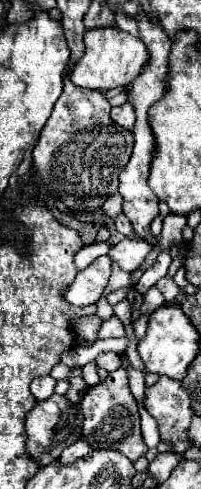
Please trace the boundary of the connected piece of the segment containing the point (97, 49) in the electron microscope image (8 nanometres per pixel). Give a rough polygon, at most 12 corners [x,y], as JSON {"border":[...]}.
{"border":[[88,30],[70,80],[80,88],[128,88],[148,62],[140,38]]}

